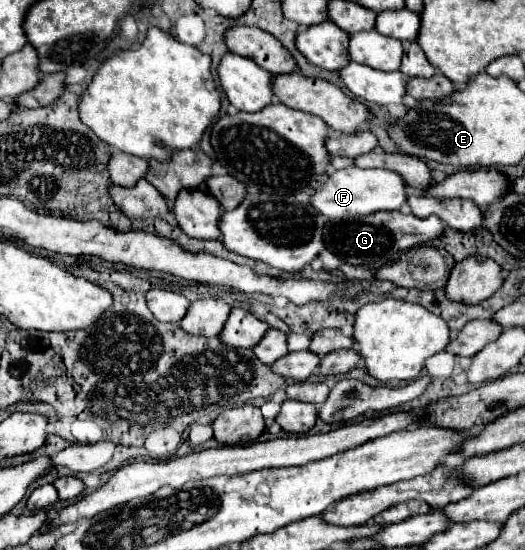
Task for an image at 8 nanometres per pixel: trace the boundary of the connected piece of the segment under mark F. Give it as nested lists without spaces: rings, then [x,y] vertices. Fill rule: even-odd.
[[[348,167],[334,171],[330,179],[312,195],[312,205],[331,221],[354,219],[358,215],[370,215],[376,211],[398,211],[406,203],[406,181],[402,175],[388,169],[360,169]]]

